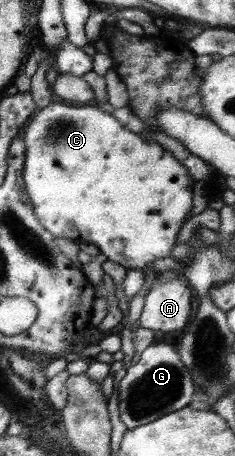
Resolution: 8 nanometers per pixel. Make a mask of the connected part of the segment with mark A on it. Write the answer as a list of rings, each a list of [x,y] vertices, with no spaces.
[[[179,274],[169,281],[154,283],[153,288],[145,296],[145,304],[141,312],[139,324],[163,333],[183,334],[190,323],[192,296],[195,294],[184,276]]]

